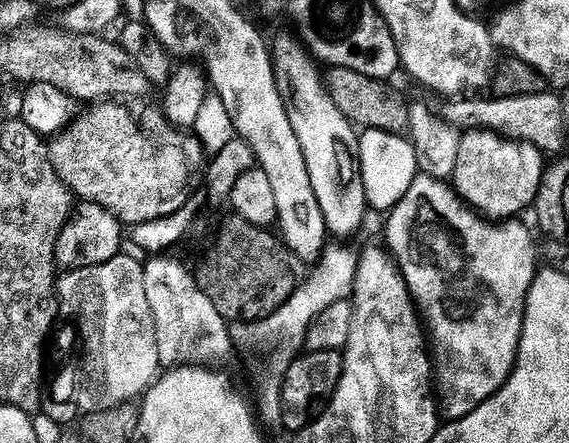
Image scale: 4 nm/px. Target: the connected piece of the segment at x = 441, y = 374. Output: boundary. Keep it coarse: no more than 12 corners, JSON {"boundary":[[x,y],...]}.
{"boundary":[[422,172],[386,249],[460,422],[513,372],[537,241]]}

